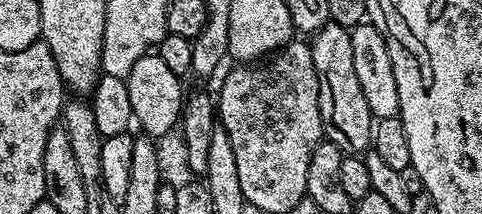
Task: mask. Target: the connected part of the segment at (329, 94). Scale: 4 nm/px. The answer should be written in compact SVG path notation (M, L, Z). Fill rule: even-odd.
M329 20L311 35L310 45L314 56L314 68L318 72L318 104L322 116L324 138L333 142L348 156L360 156L371 147L374 119L362 96L358 76L354 76L354 56L350 45L350 30Z

